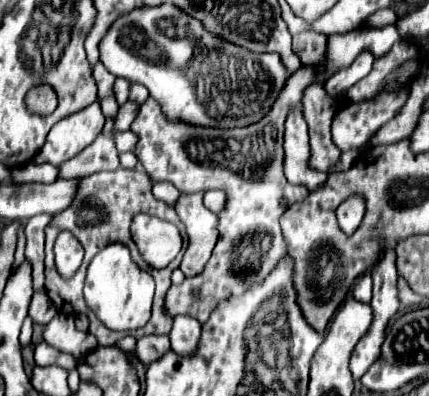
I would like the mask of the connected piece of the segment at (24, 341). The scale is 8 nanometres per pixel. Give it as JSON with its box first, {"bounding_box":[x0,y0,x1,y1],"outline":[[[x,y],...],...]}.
{"bounding_box":[19,316,33,348],"outline":[[[27,316],[23,322],[20,336],[19,336],[20,344],[22,348],[29,345],[31,342],[31,337],[33,333],[32,327],[33,327],[33,321],[29,316]]]}

